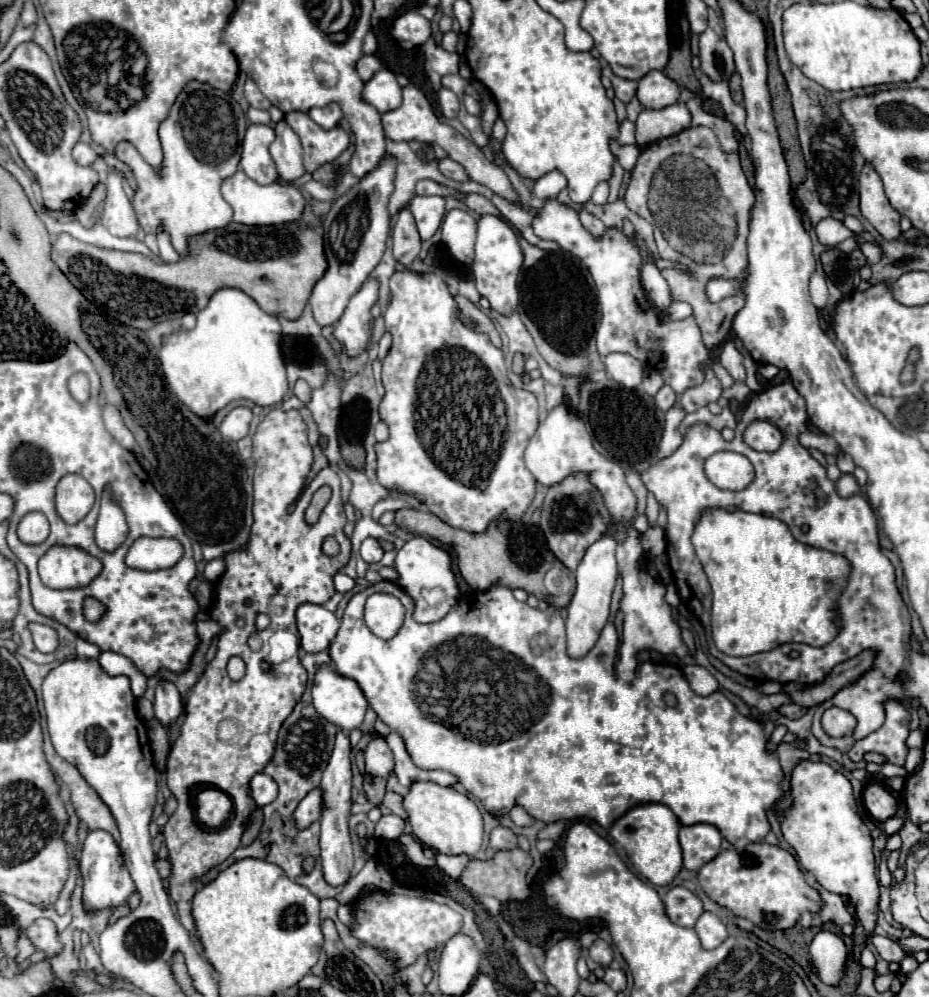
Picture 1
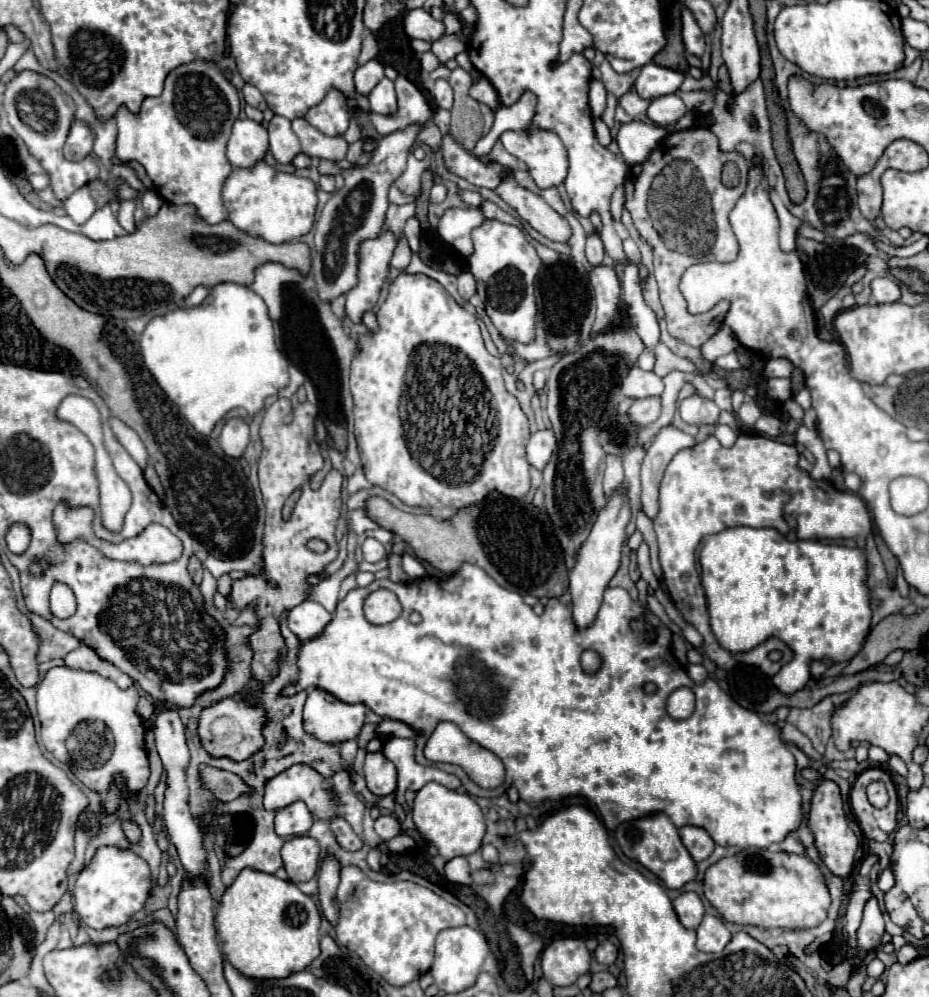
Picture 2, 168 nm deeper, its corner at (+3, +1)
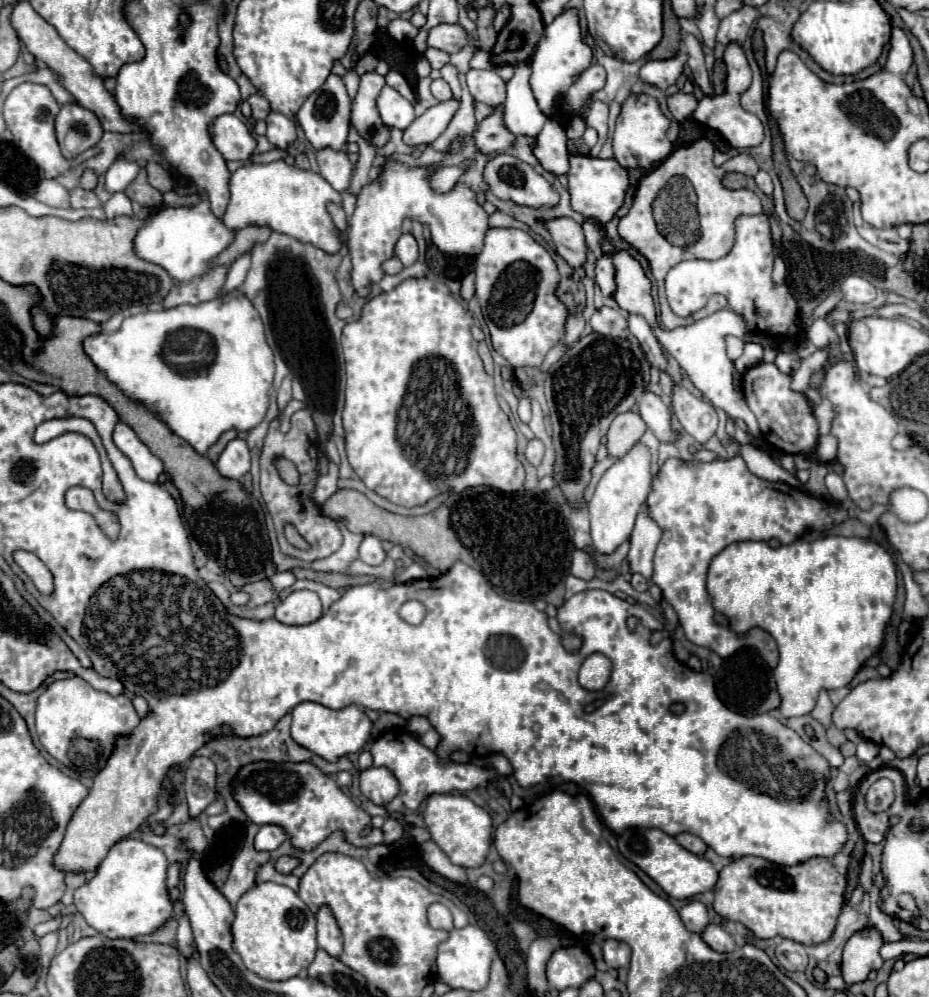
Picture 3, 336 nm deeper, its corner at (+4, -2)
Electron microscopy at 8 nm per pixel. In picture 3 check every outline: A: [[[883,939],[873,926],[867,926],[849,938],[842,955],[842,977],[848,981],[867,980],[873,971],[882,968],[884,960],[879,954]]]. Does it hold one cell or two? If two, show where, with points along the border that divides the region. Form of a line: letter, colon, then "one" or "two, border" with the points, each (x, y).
A: one

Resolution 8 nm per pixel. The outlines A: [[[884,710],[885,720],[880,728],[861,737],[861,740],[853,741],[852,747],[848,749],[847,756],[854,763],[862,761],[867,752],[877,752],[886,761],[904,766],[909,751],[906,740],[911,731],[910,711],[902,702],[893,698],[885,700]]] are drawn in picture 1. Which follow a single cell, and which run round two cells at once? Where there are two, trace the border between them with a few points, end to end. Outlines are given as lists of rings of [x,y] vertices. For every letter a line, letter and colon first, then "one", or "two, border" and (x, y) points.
A: one

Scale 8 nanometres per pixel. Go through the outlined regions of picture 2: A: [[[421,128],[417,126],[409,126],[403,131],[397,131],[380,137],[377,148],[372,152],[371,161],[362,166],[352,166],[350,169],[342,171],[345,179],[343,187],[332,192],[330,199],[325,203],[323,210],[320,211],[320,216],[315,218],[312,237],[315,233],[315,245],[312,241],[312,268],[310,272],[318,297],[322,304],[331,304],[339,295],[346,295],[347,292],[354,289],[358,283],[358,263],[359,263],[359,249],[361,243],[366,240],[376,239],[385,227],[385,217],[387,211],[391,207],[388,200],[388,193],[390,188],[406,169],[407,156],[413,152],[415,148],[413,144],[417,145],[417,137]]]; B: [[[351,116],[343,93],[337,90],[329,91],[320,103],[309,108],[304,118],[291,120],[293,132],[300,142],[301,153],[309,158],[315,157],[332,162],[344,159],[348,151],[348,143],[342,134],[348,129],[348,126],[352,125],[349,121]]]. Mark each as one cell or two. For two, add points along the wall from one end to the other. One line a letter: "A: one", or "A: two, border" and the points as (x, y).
A: one
B: two, border (303, 118), (324, 134), (341, 135)

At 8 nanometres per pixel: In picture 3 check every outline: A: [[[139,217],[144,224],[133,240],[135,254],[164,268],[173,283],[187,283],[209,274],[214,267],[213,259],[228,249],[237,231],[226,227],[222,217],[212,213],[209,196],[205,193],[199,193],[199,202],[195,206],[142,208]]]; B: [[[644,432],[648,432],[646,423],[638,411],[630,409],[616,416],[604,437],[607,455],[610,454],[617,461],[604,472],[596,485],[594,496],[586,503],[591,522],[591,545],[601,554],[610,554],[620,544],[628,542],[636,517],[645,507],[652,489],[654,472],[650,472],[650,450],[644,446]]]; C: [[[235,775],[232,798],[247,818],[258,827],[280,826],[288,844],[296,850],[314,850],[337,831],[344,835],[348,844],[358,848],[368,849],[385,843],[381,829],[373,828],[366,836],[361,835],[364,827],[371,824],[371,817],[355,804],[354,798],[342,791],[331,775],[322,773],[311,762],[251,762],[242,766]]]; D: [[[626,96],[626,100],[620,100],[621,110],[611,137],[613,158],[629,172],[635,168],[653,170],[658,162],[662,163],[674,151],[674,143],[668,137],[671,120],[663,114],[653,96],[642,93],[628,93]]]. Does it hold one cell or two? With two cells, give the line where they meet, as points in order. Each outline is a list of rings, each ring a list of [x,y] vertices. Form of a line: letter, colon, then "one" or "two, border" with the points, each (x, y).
A: one
B: two, border (643, 440), (638, 440), (617, 459)
C: one
D: one

